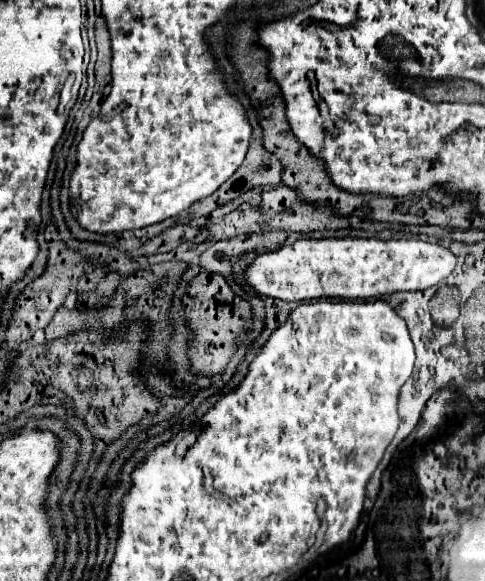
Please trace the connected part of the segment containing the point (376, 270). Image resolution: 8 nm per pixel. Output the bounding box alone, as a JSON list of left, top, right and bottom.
[246,238,454,302]

